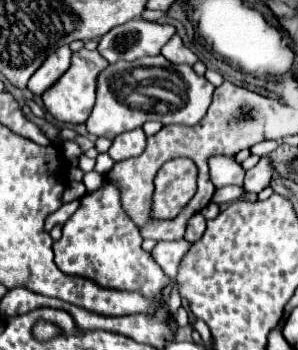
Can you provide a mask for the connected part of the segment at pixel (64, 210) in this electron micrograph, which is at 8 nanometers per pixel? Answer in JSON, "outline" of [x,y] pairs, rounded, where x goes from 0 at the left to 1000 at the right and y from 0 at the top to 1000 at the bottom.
{"outline":[[[262,569],[255,574],[242,574],[242,580],[221,580],[221,586],[208,586],[195,603],[181,603],[174,614],[161,614],[161,626],[154,626],[154,660],[168,660],[181,643],[215,643],[235,620],[242,620],[242,609],[262,597]]]}

